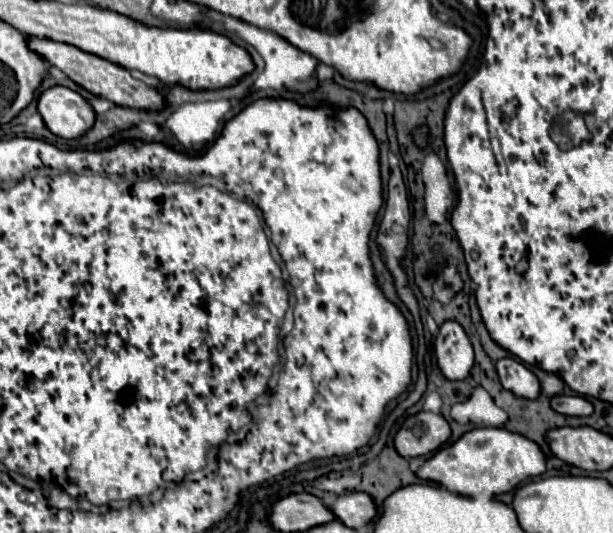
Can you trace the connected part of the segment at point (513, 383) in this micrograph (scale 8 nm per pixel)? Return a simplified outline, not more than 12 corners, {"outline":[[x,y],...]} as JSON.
{"outline":[[513,357],[499,359],[499,381],[517,397],[537,399],[539,379]]}

